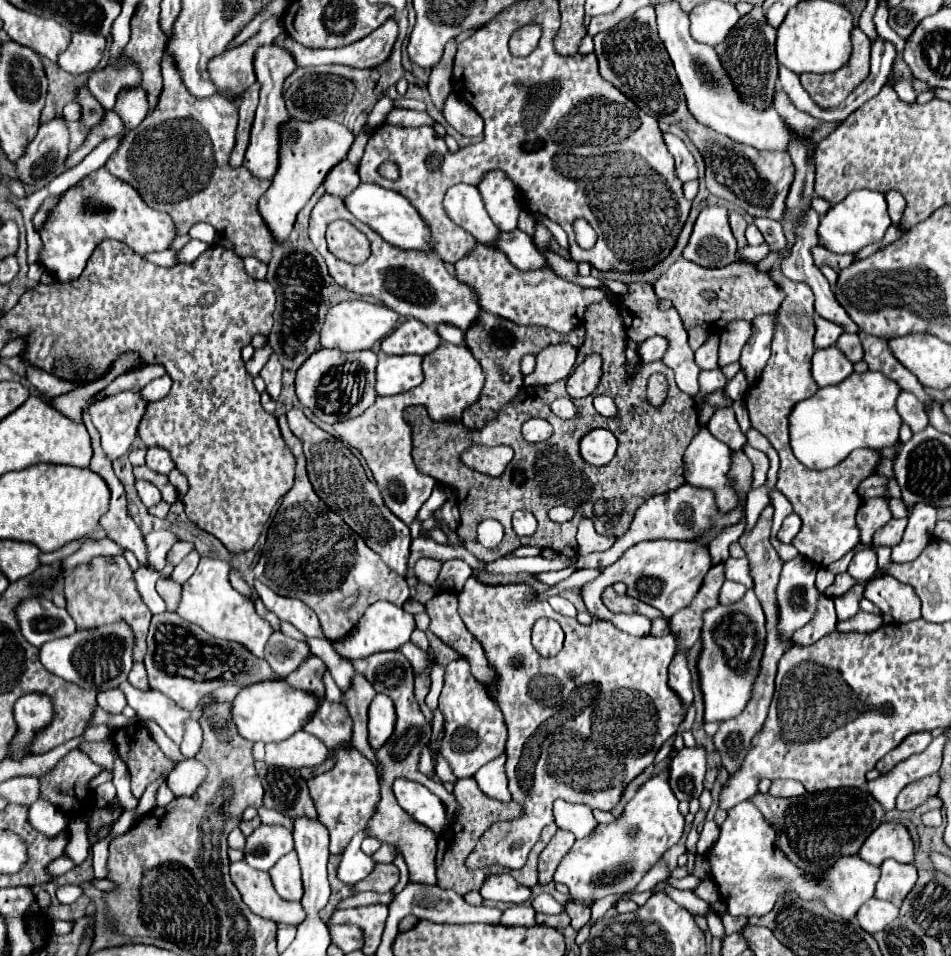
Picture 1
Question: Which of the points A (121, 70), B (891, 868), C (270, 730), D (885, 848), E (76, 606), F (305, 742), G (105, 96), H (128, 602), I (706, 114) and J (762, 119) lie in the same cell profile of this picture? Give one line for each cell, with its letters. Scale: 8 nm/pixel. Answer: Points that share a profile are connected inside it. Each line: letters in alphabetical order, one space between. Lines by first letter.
A G
B
C
D
E H
F
I J

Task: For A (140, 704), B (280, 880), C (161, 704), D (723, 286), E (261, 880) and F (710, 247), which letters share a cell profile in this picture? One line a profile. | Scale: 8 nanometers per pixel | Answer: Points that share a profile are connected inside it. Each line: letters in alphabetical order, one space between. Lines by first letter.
A C
B
D
E
F

